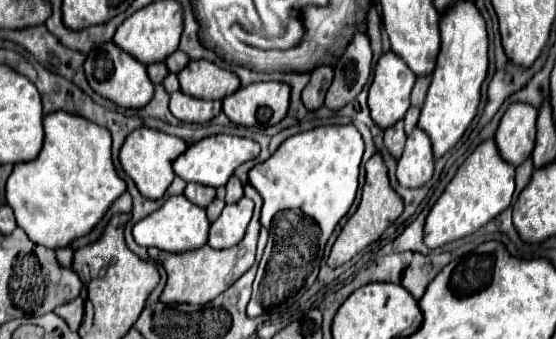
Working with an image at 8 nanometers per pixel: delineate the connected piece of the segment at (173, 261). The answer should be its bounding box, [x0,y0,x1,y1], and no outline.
[148,185,262,305]

